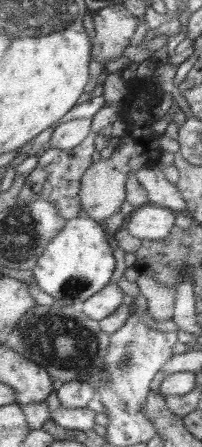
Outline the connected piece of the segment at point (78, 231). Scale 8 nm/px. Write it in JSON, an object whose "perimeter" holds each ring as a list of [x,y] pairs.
{"perimeter":[[[81,213],[76,218],[65,220],[64,224],[36,259],[31,271],[42,292],[49,294],[54,302],[70,307],[74,302],[84,302],[109,283],[114,257],[99,221],[95,222]]]}

